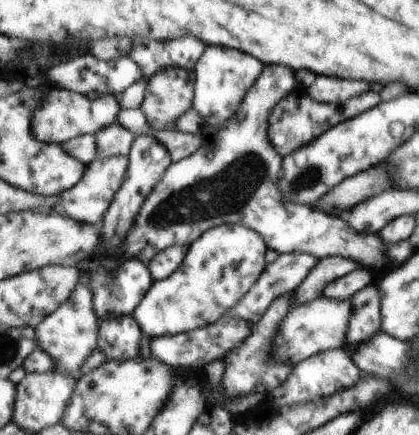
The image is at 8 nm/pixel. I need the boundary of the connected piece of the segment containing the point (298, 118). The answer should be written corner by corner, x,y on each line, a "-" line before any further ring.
297,85
297,91
293,89
271,110
268,121
268,138
271,145
278,151
281,157
292,154
307,143
313,142
316,137
322,135
327,128
333,127
342,121
354,118
360,113
370,110
371,107
379,105
377,93
365,93
361,97
353,97
349,101
339,103
323,103
311,99
305,87

